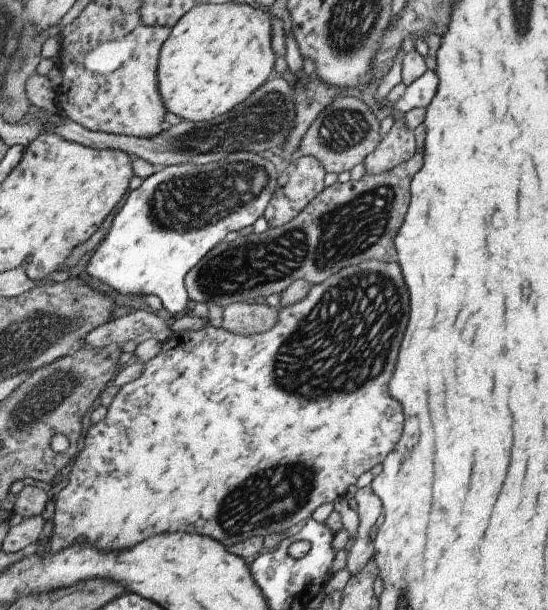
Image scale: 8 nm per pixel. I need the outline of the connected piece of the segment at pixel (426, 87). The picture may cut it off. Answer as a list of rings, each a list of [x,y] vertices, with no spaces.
[[[426,70],[418,79],[405,87],[399,99],[392,102],[394,109],[406,113],[413,107],[426,107],[436,93],[436,85],[438,79],[434,70]]]

